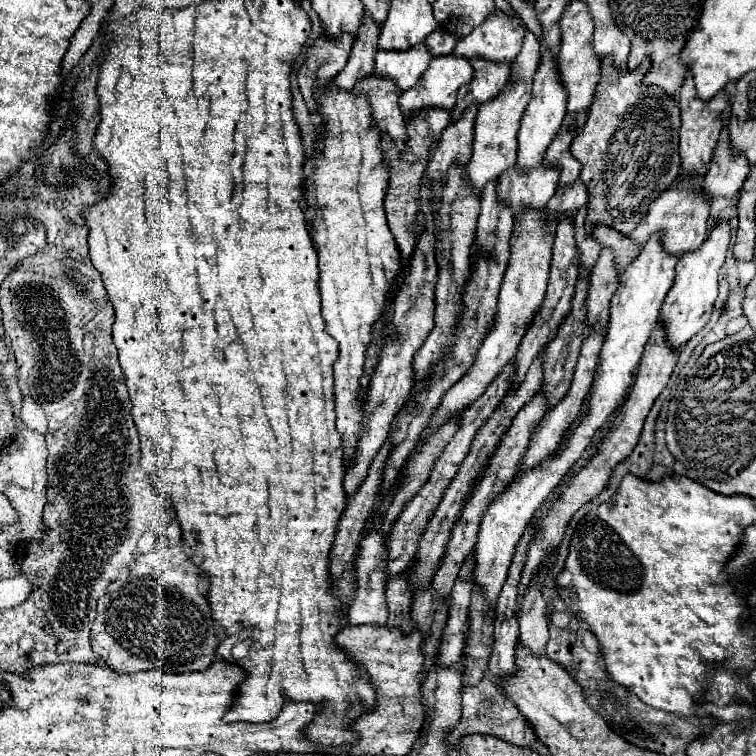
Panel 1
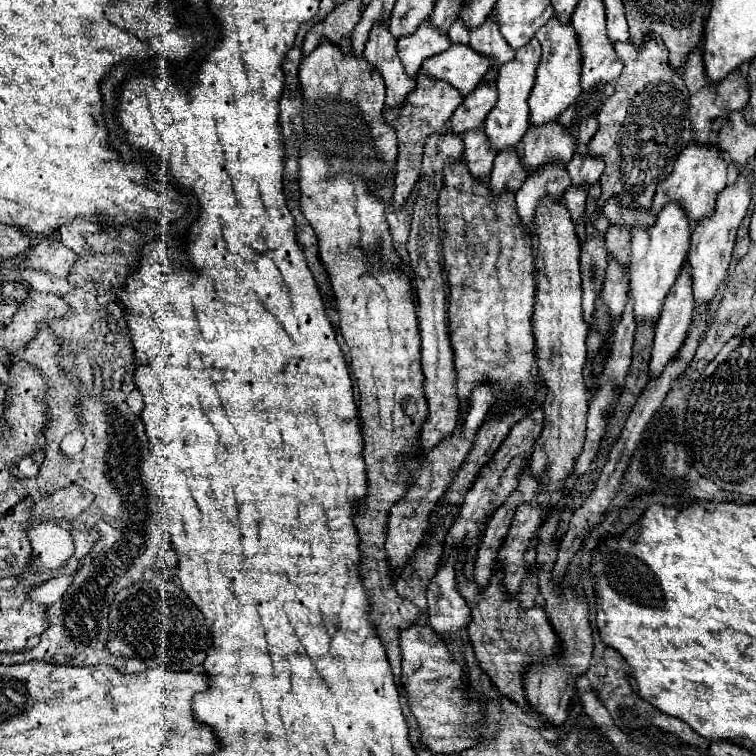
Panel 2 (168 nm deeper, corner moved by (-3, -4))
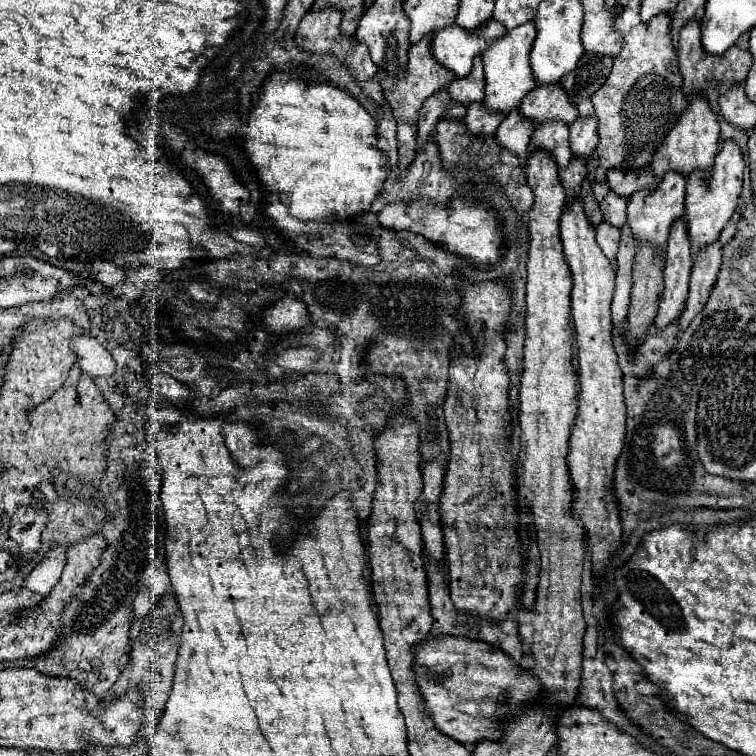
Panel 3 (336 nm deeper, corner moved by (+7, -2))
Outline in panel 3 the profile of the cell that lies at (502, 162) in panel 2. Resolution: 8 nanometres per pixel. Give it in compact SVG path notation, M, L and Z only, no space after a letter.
M513 110L513 114L509 114L509 118L501 122L501 126L495 132L495 140L499 146L507 148L517 156L523 156L527 152L531 134L529 134L529 126L521 122L521 114L517 114L517 110Z

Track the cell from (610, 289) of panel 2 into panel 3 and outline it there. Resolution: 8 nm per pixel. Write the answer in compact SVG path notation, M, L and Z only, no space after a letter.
M601 222L597 226L597 244L601 246L603 254L611 260L611 264L615 266L617 260L615 260L615 254L617 254L617 248L619 248L619 230L609 226L607 222Z

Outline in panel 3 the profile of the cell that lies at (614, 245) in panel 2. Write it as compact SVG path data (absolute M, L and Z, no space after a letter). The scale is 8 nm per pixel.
M609 192L605 196L605 200L601 202L601 214L603 214L603 222L621 228L625 224L625 208L627 208L627 200Z

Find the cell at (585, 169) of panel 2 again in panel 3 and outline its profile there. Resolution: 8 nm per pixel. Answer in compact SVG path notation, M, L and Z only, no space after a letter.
M579 118L569 126L569 146L573 158L589 158L595 150L599 138L597 138L597 118Z

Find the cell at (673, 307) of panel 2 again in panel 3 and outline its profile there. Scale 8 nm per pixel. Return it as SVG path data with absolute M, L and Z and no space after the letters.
M679 218L671 226L669 246L665 250L665 270L663 270L665 290L659 298L659 312L655 316L657 330L667 328L681 316L687 300L691 266L693 266L693 254L689 250L689 238L685 234L685 220Z

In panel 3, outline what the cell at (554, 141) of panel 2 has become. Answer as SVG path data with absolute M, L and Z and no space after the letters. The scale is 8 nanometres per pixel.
M541 86L541 90L531 90L521 102L521 116L535 122L535 126L543 126L545 122L565 122L571 126L577 120L577 108L567 100L561 86Z

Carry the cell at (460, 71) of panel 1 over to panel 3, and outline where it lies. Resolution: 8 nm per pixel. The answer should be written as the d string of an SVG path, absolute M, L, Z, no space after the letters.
M489 20L489 26L481 30L481 34L465 34L465 30L457 30L457 26L451 26L449 30L437 32L431 42L431 54L443 68L451 70L457 78L465 78L469 70L473 68L475 56L483 54L491 42L501 38L505 30Z

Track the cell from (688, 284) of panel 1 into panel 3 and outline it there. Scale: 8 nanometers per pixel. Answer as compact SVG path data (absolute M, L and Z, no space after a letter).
M729 140L721 146L713 170L709 172L709 178L703 178L701 174L689 174L687 196L685 196L685 220L687 220L687 232L689 232L693 254L703 252L707 246L719 240L723 226L729 222L729 218L737 208L737 200L743 184L743 170L745 164L743 164L741 150L735 142Z

